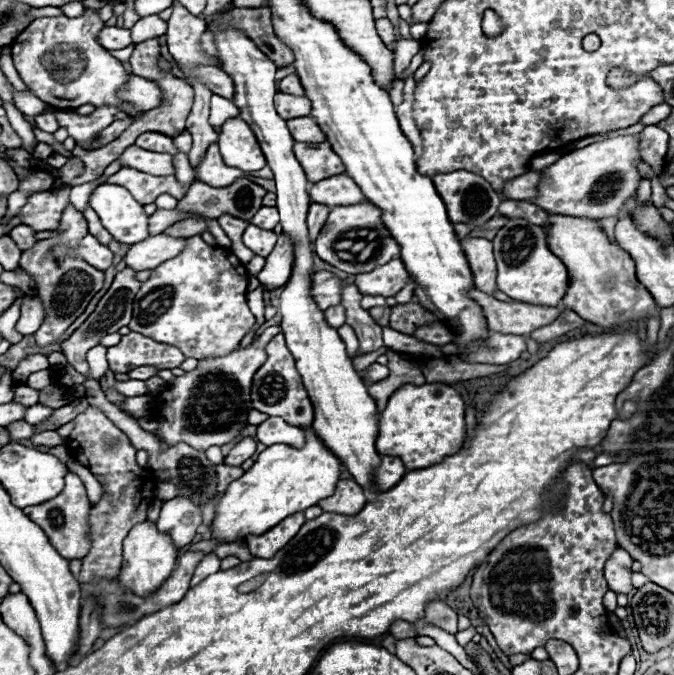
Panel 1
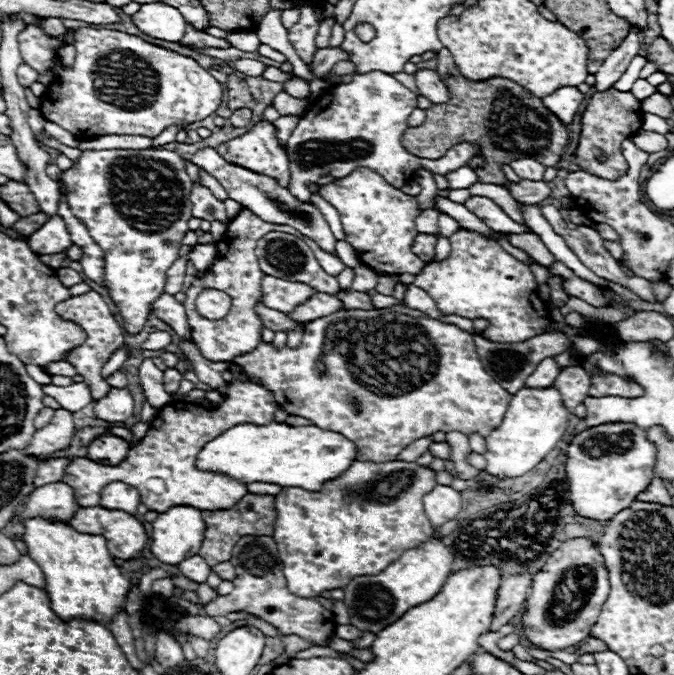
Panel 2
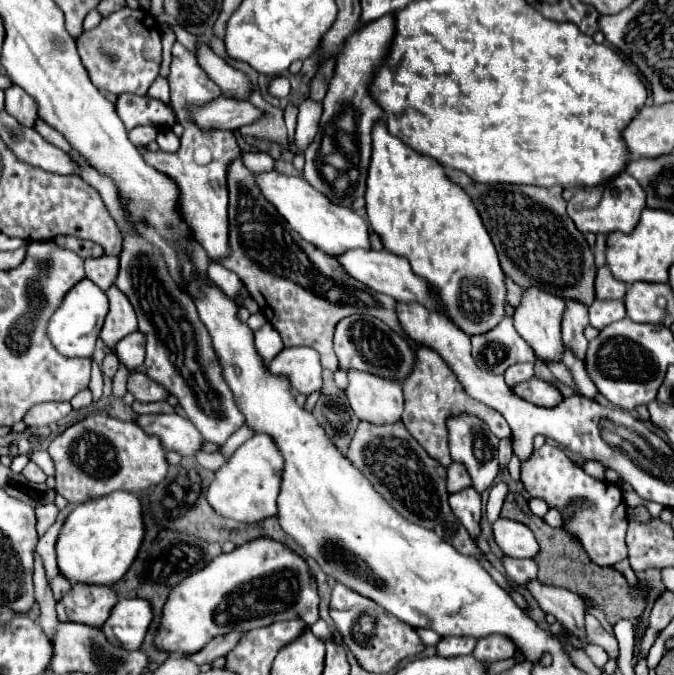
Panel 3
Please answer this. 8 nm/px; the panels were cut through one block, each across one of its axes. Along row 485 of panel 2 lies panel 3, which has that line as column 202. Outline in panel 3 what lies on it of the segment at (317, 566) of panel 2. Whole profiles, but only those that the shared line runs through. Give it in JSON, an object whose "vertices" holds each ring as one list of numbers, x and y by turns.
{"vertices":[[136,232,132,236,122,236,124,238,124,248,120,252,120,274,118,274,118,288,126,292,128,300,134,304,134,310,138,314,138,326,146,334,146,362,144,362,144,372,166,386,172,396,178,398,180,406,186,410,190,422,198,428,198,432,212,444,222,446,242,424,244,418,234,402,234,394,230,392,228,384,222,378,222,368,216,360,216,354,212,350,212,342,208,336,208,330,198,318,196,306,188,294,184,294,172,276,168,274,168,268,162,260,162,254,158,248,154,248,150,242,142,240]]}

